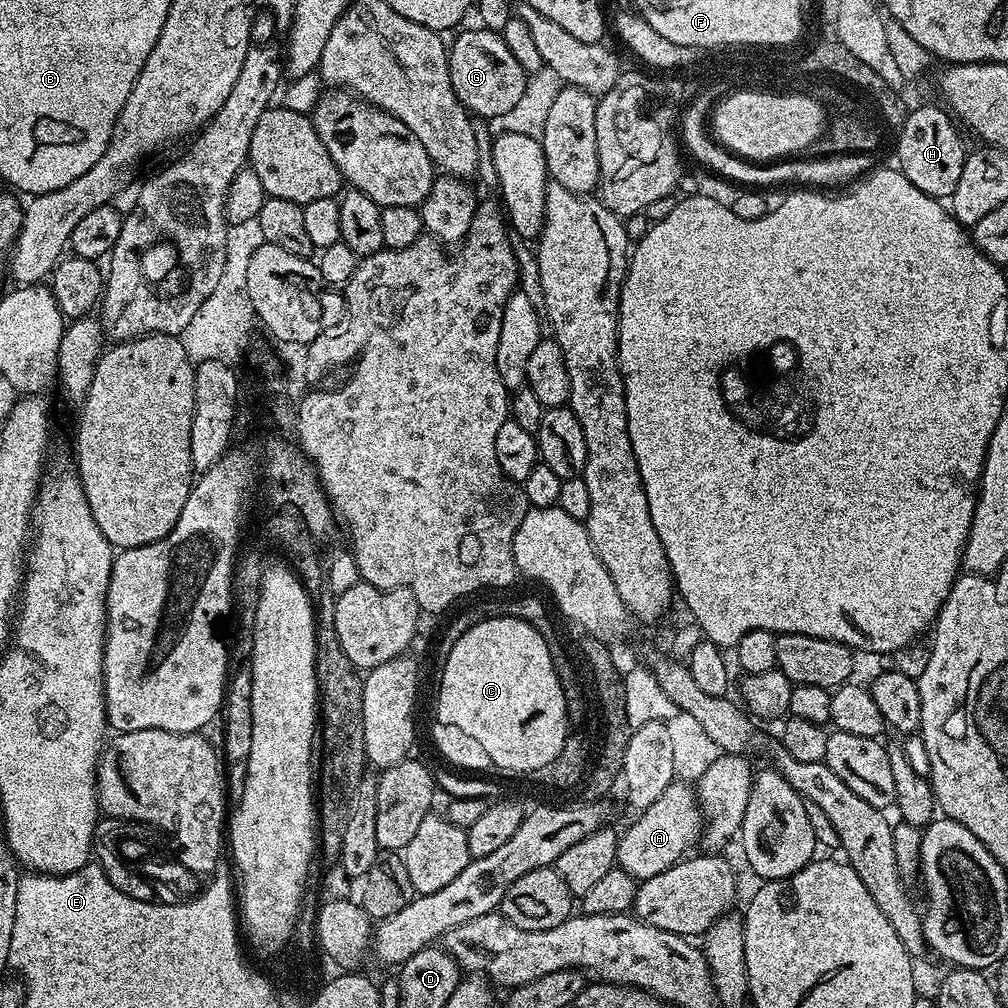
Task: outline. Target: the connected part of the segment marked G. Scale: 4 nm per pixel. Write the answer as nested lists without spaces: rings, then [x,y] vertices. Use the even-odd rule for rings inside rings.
[[[475,26],[469,32],[455,33],[456,41],[448,48],[448,69],[454,94],[473,117],[502,117],[518,103],[527,88],[529,73],[518,66],[518,58],[510,54],[503,35],[489,28]]]

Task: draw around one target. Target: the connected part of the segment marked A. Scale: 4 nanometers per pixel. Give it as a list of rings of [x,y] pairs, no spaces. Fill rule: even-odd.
[[[681,782],[662,790],[662,798],[635,817],[636,821],[616,841],[616,863],[625,868],[637,882],[654,878],[670,866],[685,859],[688,847],[702,836],[702,813],[695,791]]]

